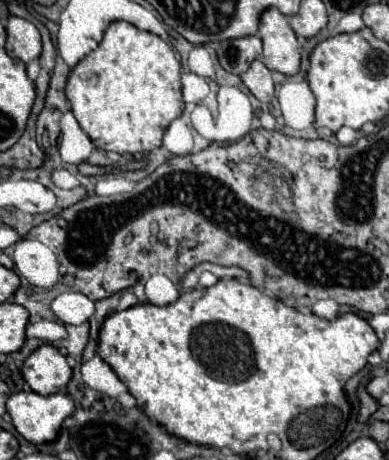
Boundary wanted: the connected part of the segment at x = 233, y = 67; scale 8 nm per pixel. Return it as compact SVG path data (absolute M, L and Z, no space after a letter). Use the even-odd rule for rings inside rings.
M258 35L222 41L218 49L220 65L232 75L242 75L250 67L250 63L260 55L262 55L262 39Z

